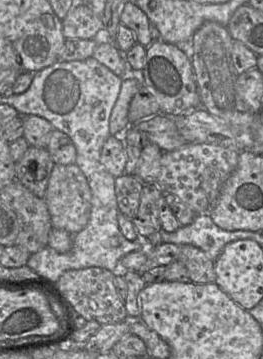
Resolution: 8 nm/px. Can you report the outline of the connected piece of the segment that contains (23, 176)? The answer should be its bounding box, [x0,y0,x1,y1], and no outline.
[16,146,54,196]

